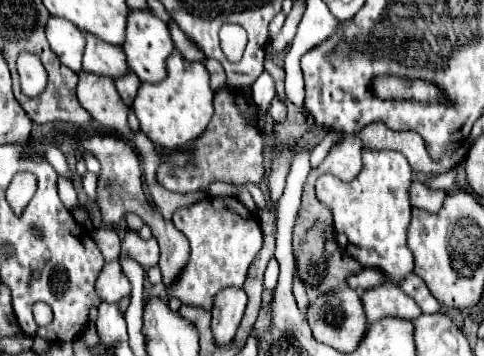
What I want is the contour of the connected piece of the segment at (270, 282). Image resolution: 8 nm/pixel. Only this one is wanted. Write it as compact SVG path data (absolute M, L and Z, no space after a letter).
M272 258L270 262L268 262L268 268L266 268L266 274L264 274L264 288L266 290L274 290L276 288L276 280L278 280L278 260L276 258Z

